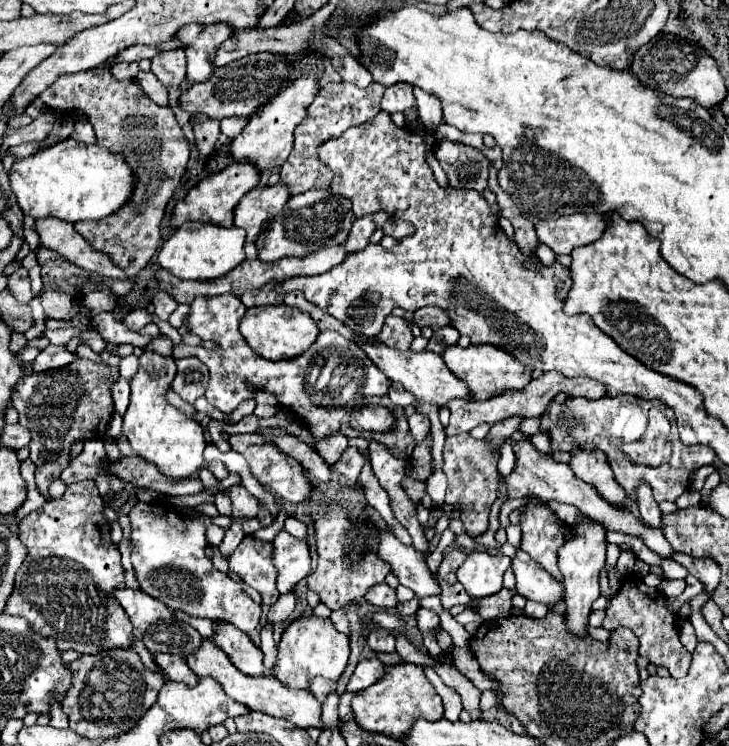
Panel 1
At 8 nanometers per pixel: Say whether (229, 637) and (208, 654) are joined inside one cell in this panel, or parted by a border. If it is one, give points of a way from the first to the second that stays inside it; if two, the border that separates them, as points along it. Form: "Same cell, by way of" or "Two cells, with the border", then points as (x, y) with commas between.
Two cells, with the border (210, 640), (219, 649), (225, 651), (231, 663), (241, 673), (246, 673), (253, 677), (266, 673)

